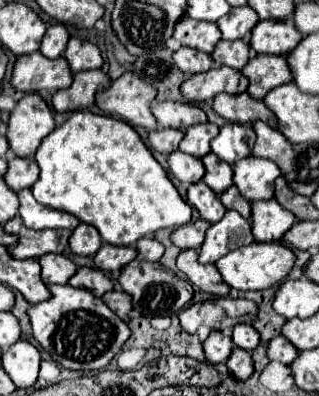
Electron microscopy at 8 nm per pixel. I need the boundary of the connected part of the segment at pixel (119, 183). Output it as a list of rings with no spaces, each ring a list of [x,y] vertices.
[[[75,111],[43,139],[35,159],[41,167],[41,175],[31,187],[33,197],[51,209],[67,211],[83,223],[91,223],[101,239],[111,245],[133,245],[137,239],[153,235],[163,227],[175,229],[191,221],[191,207],[181,199],[165,169],[155,161],[137,131],[125,121],[95,115],[91,111]]]

